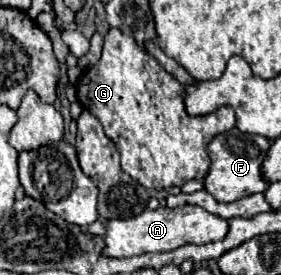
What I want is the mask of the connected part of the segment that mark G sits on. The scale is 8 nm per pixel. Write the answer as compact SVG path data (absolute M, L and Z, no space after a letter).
M117 28L107 32L101 60L77 82L81 106L103 124L105 134L121 154L121 168L147 190L183 186L193 178L203 180L211 166L207 154L209 140L235 126L231 106L223 106L207 116L189 116L177 88L181 84L153 56L141 52L133 36Z

